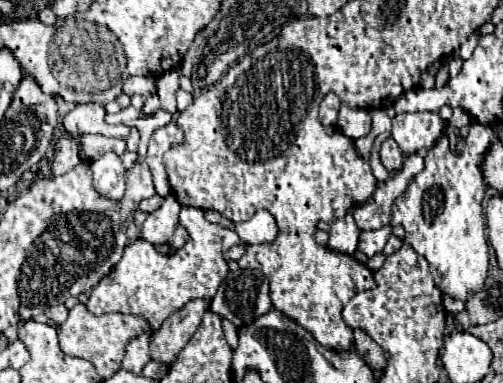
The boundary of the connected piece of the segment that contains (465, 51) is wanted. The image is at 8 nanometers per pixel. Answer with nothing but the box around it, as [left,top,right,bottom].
[447,29,480,63]

